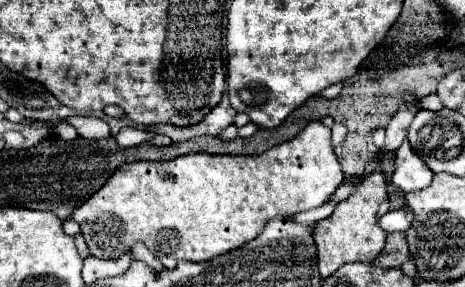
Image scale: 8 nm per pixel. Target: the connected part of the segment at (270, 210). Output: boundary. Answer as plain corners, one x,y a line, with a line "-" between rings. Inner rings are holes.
314,121
306,125
298,137
274,145
274,149
256,157
192,153
170,161
134,161
122,165
122,169
118,169
118,173
98,189
98,193
74,209
70,219
80,223
82,237
86,239
90,253
98,259
120,257
134,241
144,241
162,265
172,269
180,259
198,263
242,247
258,237
266,223
278,215
294,215
328,203
342,181
344,173
332,149
330,127

